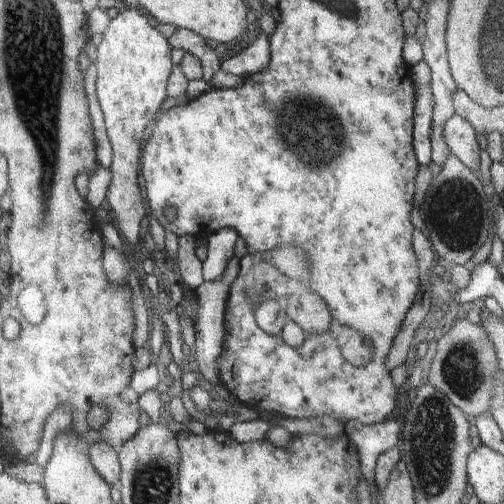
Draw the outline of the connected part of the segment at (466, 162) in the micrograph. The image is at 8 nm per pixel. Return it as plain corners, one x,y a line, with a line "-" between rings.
453,115
445,122
443,139
450,154
453,154
469,171
478,174
479,145
475,130
458,115

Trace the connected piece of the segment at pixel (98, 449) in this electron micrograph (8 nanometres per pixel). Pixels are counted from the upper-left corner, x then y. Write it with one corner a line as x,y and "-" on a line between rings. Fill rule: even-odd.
107,442
93,443
91,446
86,446
87,454
91,458
95,470
111,486
118,486
122,472
117,450
118,448
107,444

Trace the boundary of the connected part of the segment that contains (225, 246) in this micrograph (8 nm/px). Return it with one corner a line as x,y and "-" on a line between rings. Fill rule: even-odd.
223,228
206,237
207,256
201,262
202,281
213,282
223,274
229,258
234,256
237,236
233,228

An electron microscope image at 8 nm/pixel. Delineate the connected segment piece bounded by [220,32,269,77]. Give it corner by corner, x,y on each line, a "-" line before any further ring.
260,32
251,44
221,62
220,68
225,74
245,77
265,70
267,64
269,64
268,36

